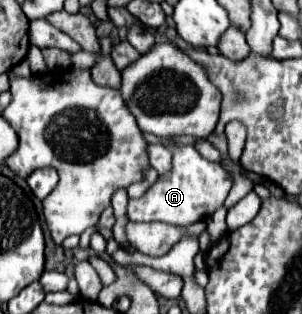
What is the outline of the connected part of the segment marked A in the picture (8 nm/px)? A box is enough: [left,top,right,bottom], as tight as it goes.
[128,144,232,226]

